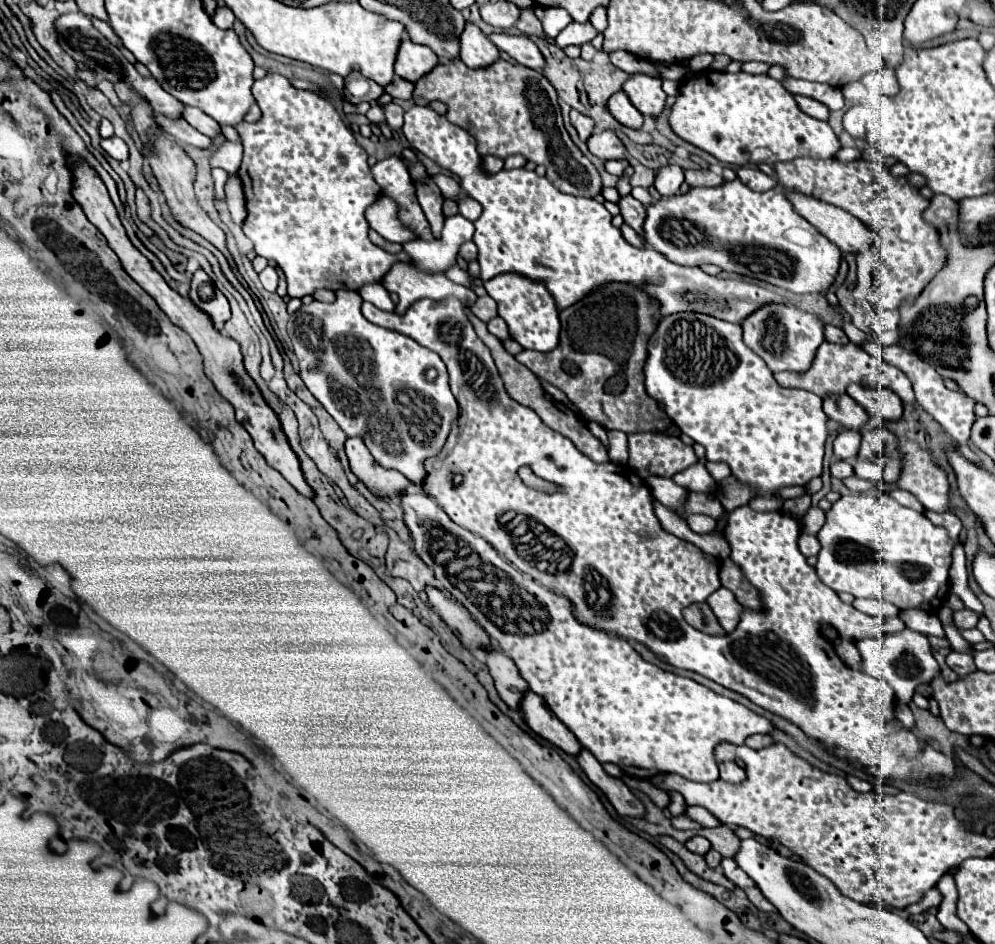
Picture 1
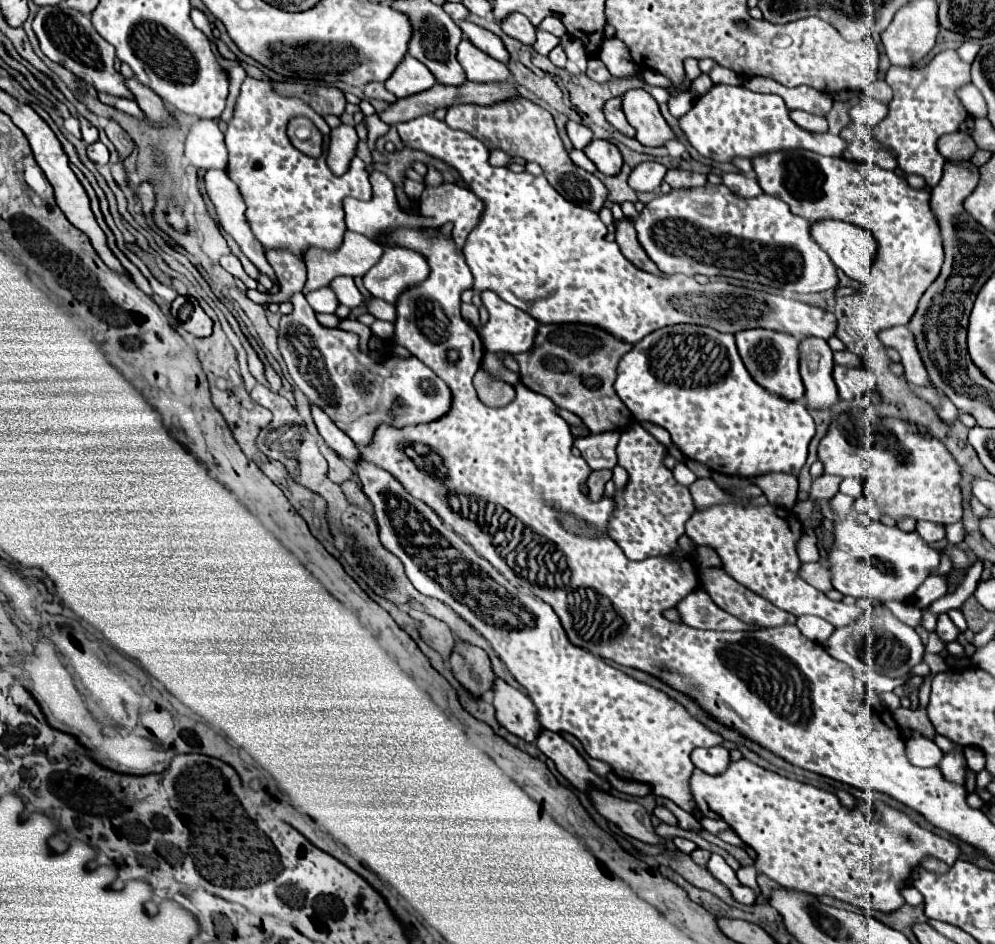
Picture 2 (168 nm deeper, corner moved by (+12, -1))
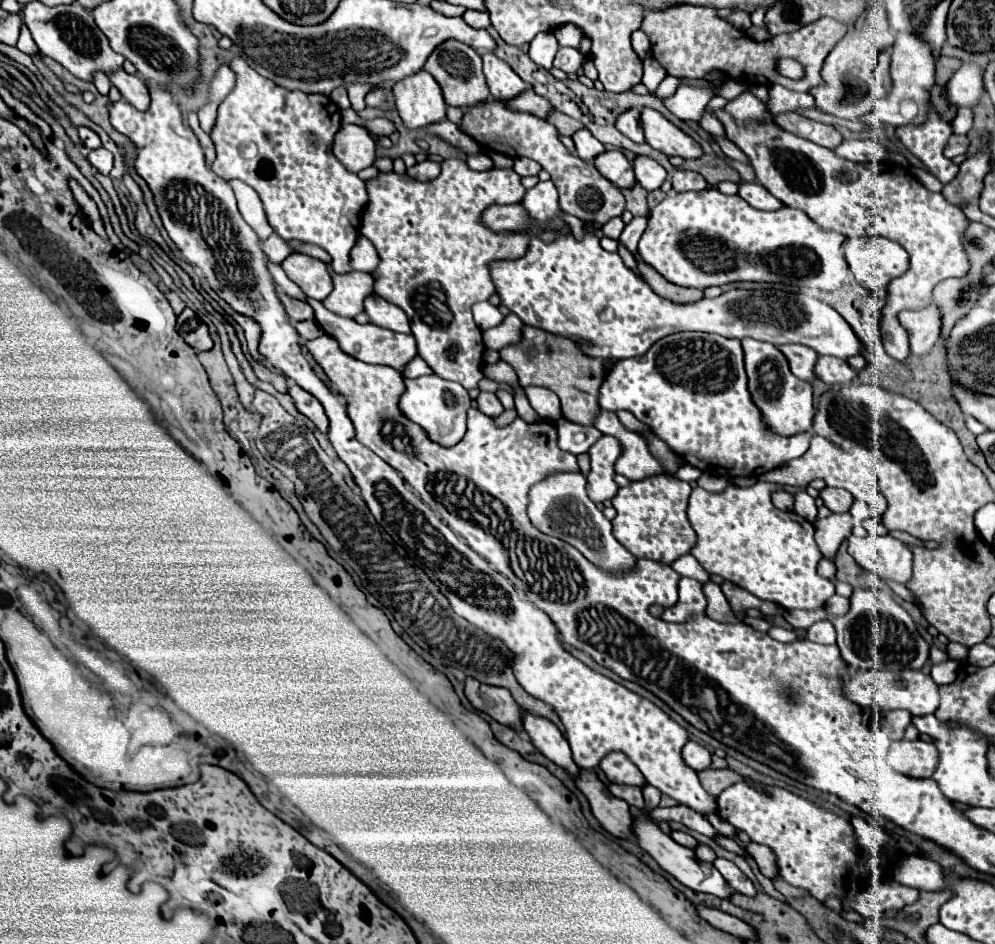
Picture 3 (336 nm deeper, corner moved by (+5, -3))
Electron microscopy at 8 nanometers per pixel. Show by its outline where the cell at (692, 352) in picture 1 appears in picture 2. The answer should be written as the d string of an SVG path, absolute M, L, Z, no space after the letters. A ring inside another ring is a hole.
M673 325L649 333L643 341L621 357L617 365L615 393L643 423L655 423L669 431L673 445L689 459L707 465L711 471L731 477L759 477L765 473L793 473L799 475L815 423L807 407L799 401L785 401L767 393L747 373L731 333L719 333L699 325Z

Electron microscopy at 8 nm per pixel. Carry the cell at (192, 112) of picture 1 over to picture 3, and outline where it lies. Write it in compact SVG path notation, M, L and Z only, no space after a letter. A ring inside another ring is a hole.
M120 69L120 71L116 71L114 75L108 75L108 77L110 77L112 85L116 85L120 89L124 99L132 107L136 107L140 111L146 111L150 107L150 89L140 77L128 75L124 69Z

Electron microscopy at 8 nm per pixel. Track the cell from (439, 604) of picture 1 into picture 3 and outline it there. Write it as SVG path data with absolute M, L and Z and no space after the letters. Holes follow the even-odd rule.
M466 677L464 695L474 705L474 709L490 715L498 723L504 723L504 725L520 725L522 709L512 699L512 695L510 695L508 689L486 685L486 683L476 681L474 677Z

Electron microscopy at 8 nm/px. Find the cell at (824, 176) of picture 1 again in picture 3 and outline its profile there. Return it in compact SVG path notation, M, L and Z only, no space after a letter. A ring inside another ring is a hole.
M726 123L726 137L736 143L748 157L750 165L756 173L756 179L784 205L790 205L794 209L804 211L812 221L816 221L824 231L838 231L846 237L862 237L862 235L874 235L874 237L886 237L890 241L900 243L906 253L910 255L910 267L904 275L892 279L888 283L888 297L880 319L880 333L884 341L884 349L894 359L904 361L908 351L908 335L906 329L898 323L898 311L902 309L924 309L932 303L932 289L946 277L962 277L968 271L968 259L962 247L962 233L966 229L966 215L960 207L948 203L942 193L930 193L922 183L914 179L914 175L894 163L894 167L880 163L854 163L846 161L842 157L836 157L830 149L820 147L808 139L796 137L778 125L774 127L762 127L762 131L738 131L734 123Z

